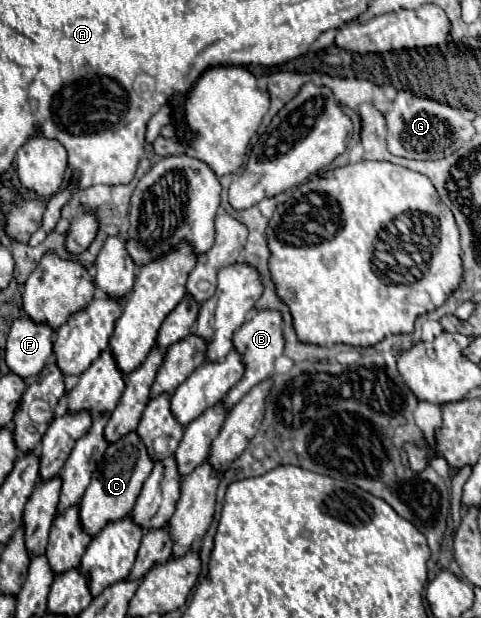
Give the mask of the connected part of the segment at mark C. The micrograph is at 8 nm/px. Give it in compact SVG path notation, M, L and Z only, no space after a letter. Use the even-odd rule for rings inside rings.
M135 431L123 435L115 443L109 443L105 457L103 457L103 463L99 465L99 471L93 473L93 479L81 499L79 517L81 517L81 523L89 535L99 533L105 527L105 523L121 519L131 513L131 509L141 493L141 487L143 487L145 479L149 477L153 465L155 465L155 461L151 459L145 443L141 441L141 437Z

